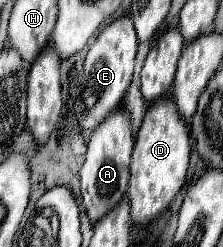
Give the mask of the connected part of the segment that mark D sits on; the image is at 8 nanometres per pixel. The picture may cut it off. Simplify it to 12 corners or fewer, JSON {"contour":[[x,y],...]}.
{"contour":[[158,98],[136,134],[130,216],[148,224],[186,180],[190,136]]}

